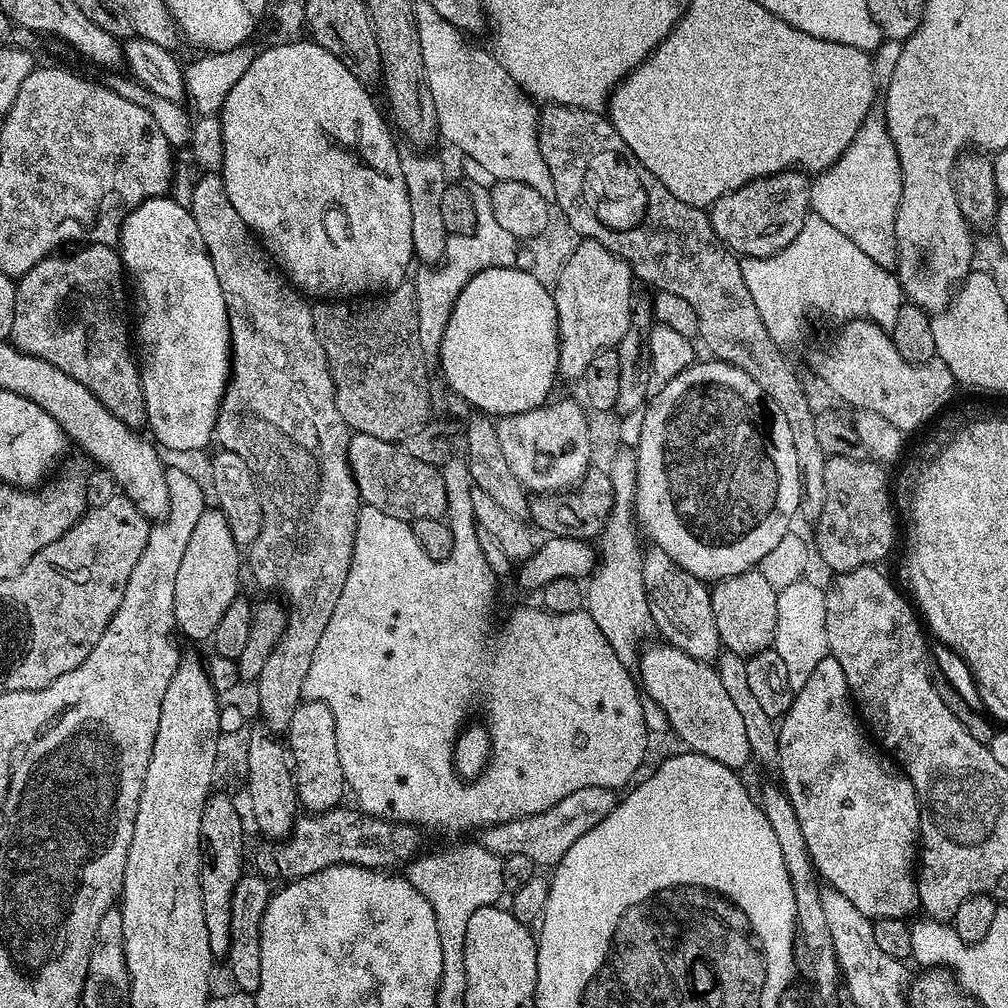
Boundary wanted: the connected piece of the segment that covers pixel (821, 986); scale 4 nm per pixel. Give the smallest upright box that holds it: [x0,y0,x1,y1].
[758,783,842,997]

